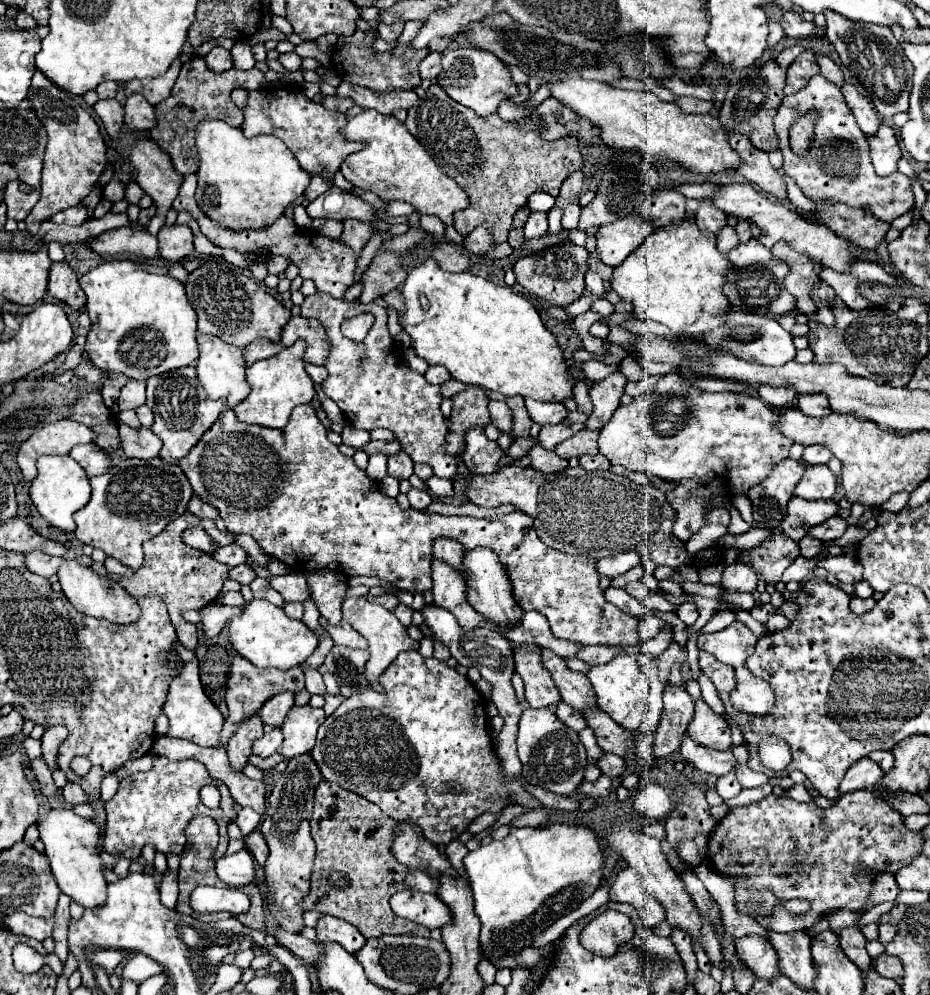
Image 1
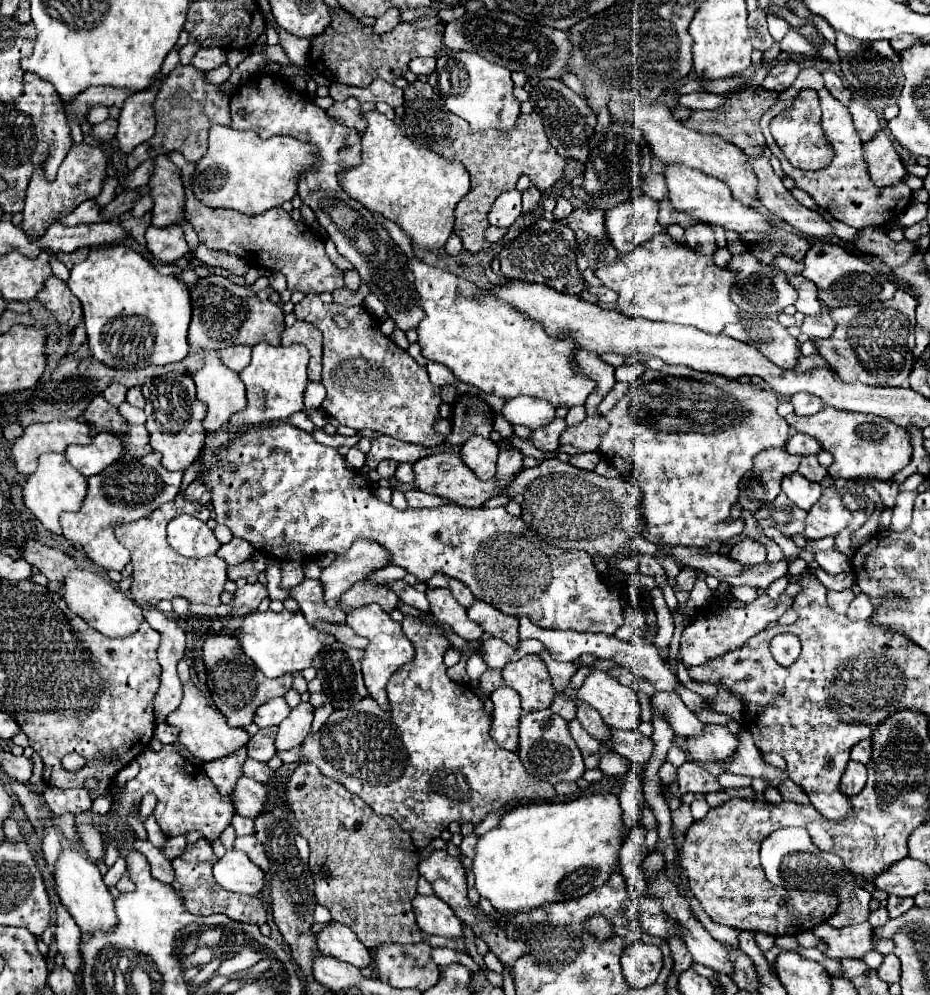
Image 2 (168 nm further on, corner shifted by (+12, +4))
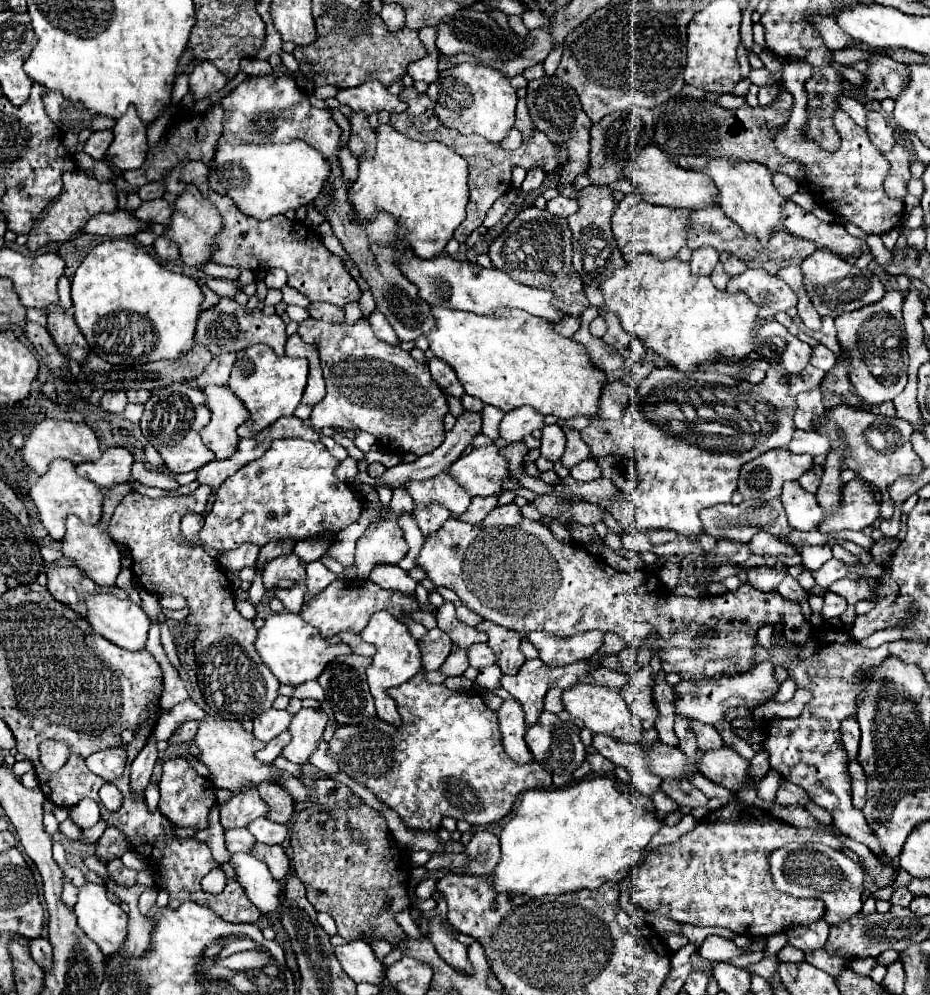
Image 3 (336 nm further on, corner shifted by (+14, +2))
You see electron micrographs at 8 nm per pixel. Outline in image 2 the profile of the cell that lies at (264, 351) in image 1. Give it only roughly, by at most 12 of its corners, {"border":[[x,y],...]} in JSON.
{"border":[[232,346],[218,354],[224,366],[240,372],[250,362],[250,346]]}

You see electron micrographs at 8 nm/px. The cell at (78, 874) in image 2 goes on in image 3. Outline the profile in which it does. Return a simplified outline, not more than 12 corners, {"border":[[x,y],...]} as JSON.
{"border":[[102,884],[78,888],[78,926],[106,956],[126,940],[128,916]]}

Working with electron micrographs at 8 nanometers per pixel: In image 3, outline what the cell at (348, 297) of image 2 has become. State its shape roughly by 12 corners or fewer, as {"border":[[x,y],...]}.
{"border":[[312,302],[308,314],[326,322],[342,322],[344,308]]}

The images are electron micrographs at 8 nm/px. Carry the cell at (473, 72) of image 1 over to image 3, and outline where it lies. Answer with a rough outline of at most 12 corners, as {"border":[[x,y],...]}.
{"border":[[458,64],[428,86],[440,122],[502,142],[516,88],[500,70]]}

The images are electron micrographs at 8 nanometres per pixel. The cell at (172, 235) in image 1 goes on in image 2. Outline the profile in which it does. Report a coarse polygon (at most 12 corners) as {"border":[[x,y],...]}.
{"border":[[150,226],[148,250],[158,262],[190,252],[180,226]]}

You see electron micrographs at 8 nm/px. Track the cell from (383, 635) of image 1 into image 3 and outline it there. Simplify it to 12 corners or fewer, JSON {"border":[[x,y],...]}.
{"border":[[388,612],[360,636],[376,646],[366,670],[376,714],[398,726],[386,688],[422,668],[418,642]]}

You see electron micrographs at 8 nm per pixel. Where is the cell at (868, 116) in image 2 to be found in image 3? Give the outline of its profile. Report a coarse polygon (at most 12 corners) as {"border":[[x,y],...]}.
{"border":[[870,110],[866,132],[878,150],[894,146],[894,128],[882,112]]}

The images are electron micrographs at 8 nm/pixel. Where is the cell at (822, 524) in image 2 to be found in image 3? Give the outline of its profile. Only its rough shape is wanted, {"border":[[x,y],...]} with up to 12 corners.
{"border":[[842,486],[838,510],[824,514],[820,532],[864,530],[878,520],[872,488]]}

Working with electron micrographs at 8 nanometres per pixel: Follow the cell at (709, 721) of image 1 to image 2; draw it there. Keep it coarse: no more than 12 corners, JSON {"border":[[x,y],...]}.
{"border":[[726,726],[688,738],[694,762],[726,762],[738,746]]}

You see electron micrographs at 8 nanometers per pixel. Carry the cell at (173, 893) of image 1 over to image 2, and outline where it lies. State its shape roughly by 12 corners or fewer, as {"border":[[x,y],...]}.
{"border":[[150,840],[134,848],[148,858],[152,876],[172,884],[174,868]]}

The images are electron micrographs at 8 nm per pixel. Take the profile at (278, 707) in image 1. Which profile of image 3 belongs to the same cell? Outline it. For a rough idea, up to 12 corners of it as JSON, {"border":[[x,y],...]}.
{"border":[[270,708],[254,718],[254,736],[276,738],[290,724],[288,710]]}

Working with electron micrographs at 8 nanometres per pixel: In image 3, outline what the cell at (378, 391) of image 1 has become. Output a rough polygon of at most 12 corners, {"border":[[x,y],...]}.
{"border":[[308,318],[326,396],[310,424],[416,456],[448,404],[426,364],[354,324]]}

